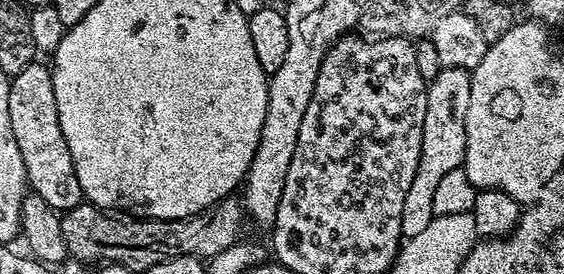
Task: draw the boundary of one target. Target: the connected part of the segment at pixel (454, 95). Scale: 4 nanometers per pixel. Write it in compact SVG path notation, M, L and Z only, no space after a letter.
M442 67L435 78L428 80L427 117L423 117L423 149L419 169L403 200L401 234L405 239L418 236L436 215L434 198L439 181L465 162L467 149L467 108L471 106L472 74L464 67Z

